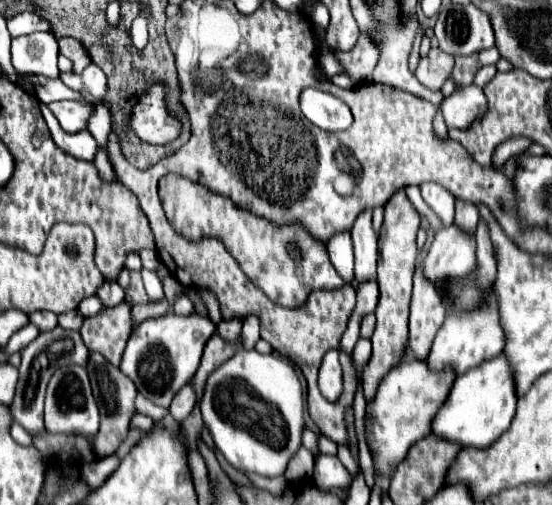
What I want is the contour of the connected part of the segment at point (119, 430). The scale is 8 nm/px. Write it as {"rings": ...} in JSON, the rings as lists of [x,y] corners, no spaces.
{"rings":[[[91,353],[89,355],[87,373],[89,373],[89,379],[91,379],[93,397],[99,405],[99,411],[101,411],[101,429],[91,441],[93,455],[95,455],[95,459],[105,459],[107,455],[113,455],[117,451],[117,447],[123,443],[123,439],[129,433],[129,421],[131,421],[131,415],[135,413],[133,401],[137,397],[137,389],[135,389],[133,381],[127,375],[123,375],[119,371],[119,367],[111,365],[101,353]]]}

